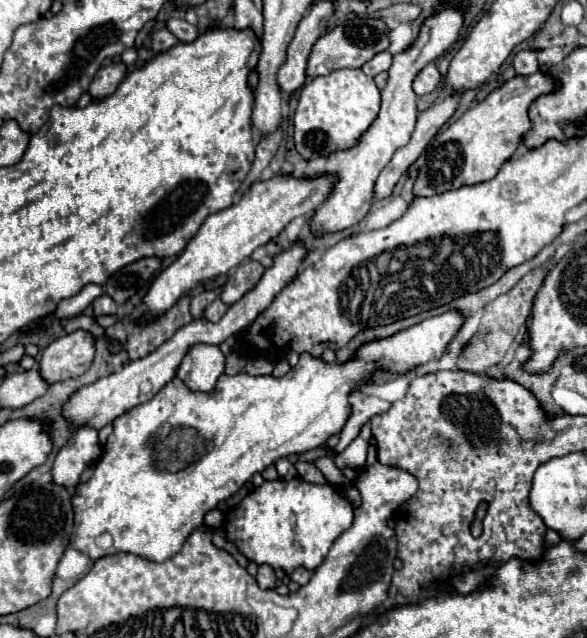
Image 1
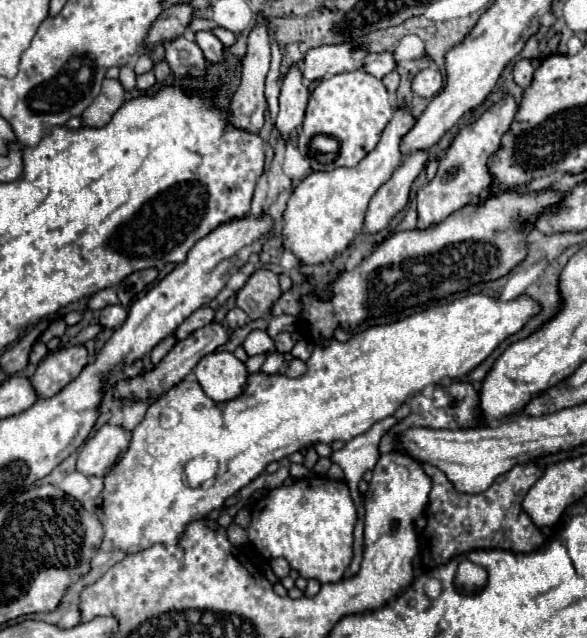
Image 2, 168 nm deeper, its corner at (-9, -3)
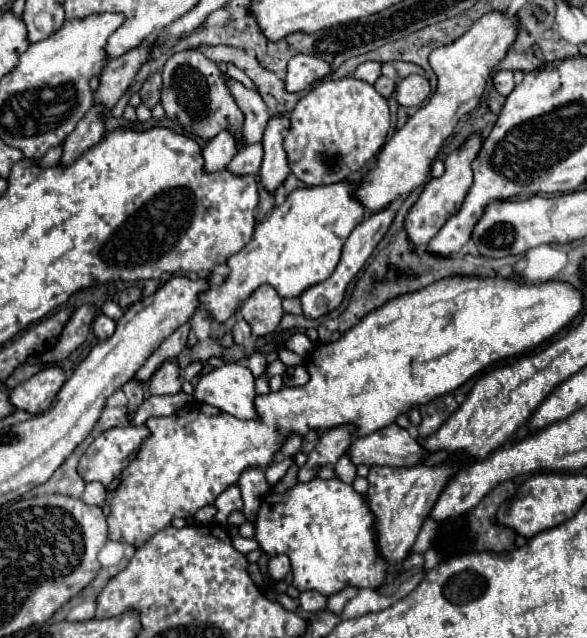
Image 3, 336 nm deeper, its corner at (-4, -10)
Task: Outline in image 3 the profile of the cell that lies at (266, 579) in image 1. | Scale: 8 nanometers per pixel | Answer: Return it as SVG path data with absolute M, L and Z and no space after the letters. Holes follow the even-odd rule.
M275 555L269 559L269 575L275 579L275 581L281 581L287 573L289 573L289 559L285 555Z

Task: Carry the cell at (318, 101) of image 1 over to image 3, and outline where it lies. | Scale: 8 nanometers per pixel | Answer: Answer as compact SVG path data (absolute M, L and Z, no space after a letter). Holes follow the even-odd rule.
M355 77L315 83L291 111L285 151L291 173L305 185L329 185L351 177L373 159L389 131L389 107L373 85Z

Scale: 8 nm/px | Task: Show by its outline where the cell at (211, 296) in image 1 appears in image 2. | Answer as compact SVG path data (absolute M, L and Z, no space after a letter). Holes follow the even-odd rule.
M198 308L194 314L190 314L180 326L178 326L178 330L176 330L176 340L184 340L184 338L188 338L194 330L198 330L198 328L202 328L202 326L206 326L206 324L210 324L212 320L214 320L214 310L212 308Z

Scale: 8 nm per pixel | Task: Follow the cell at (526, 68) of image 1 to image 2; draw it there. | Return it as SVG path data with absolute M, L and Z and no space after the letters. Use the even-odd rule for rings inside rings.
M518 60L514 64L514 82L520 86L520 88L528 88L530 82L532 82L532 74L534 74L534 66L530 60Z

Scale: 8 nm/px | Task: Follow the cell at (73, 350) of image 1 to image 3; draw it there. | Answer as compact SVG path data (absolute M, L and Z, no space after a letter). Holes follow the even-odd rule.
M49 365L47 369L35 373L25 383L11 389L9 399L17 409L29 411L29 413L43 413L67 381L65 369L59 365Z

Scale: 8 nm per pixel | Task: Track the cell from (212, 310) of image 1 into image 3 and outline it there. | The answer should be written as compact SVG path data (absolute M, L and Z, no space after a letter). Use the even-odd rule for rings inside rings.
M237 317L235 325L233 325L233 339L235 339L235 343L241 345L249 335L251 335L251 329L249 329L247 321L243 317Z

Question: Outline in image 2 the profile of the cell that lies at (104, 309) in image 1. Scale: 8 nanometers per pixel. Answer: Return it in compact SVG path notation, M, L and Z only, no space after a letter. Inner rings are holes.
M120 304L118 306L106 306L100 310L100 324L104 328L116 330L124 320L126 320L126 310Z

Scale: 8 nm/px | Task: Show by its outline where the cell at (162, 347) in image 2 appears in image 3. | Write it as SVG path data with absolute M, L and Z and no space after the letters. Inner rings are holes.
M165 361L151 377L149 381L149 391L151 395L173 395L181 391L181 381L179 381L179 367L171 361Z

